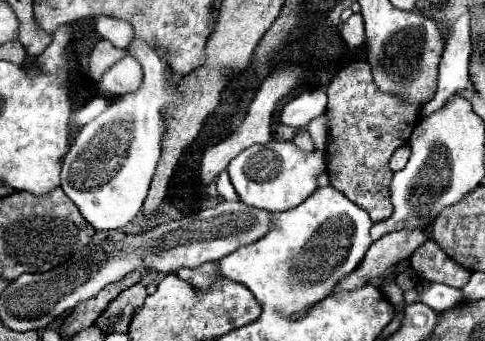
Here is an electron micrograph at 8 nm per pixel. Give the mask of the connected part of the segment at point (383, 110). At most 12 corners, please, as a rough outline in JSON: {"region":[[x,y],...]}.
{"region":[[366,61],[328,85],[326,173],[372,221],[392,215],[388,161],[424,103]]}

